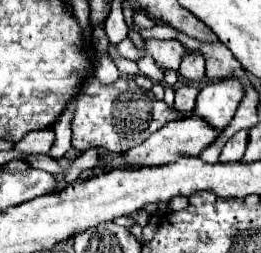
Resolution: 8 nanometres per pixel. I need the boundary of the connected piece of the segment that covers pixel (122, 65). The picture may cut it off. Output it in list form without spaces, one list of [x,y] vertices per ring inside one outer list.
[[[109,44],[108,54],[113,59],[122,75],[134,77],[141,74],[137,64],[134,61],[122,58],[118,55],[115,45]]]

